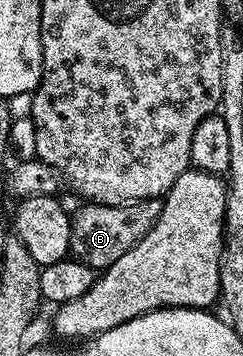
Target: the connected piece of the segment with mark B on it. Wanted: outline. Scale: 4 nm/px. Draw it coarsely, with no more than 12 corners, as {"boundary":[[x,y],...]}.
{"boundary":[[161,201],[81,203],[70,252],[109,268],[154,226]]}

